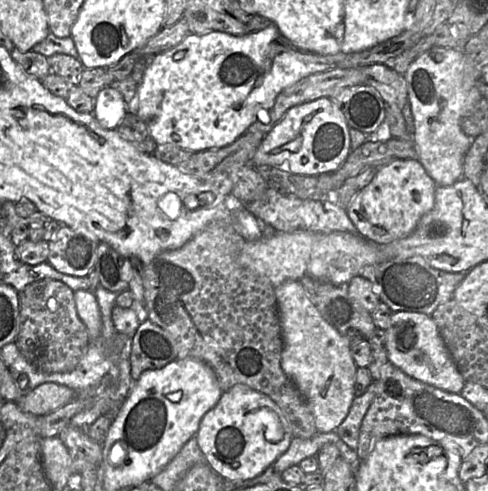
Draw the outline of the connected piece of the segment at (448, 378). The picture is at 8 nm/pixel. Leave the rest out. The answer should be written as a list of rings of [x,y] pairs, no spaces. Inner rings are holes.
[[[392,312],[385,335],[388,360],[405,374],[446,392],[461,392],[466,381],[431,316],[418,312]]]

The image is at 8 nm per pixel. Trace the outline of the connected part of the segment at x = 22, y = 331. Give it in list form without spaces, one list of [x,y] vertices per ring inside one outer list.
[[[46,278],[28,284],[19,297],[19,329],[14,342],[21,354],[40,372],[72,371],[89,345],[87,329],[76,311],[74,292],[63,282]]]

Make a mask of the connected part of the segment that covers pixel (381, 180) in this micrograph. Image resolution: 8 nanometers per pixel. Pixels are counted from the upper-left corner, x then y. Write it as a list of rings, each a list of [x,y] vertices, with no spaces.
[[[417,158],[394,159],[377,169],[372,181],[364,187],[345,208],[358,234],[376,244],[389,244],[413,232],[421,217],[434,206],[437,184]]]

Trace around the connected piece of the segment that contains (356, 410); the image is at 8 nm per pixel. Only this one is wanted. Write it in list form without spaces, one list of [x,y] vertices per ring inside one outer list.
[[[371,382],[361,396],[354,398],[346,418],[336,429],[341,440],[353,450],[357,449],[361,424],[376,392],[377,382]]]

